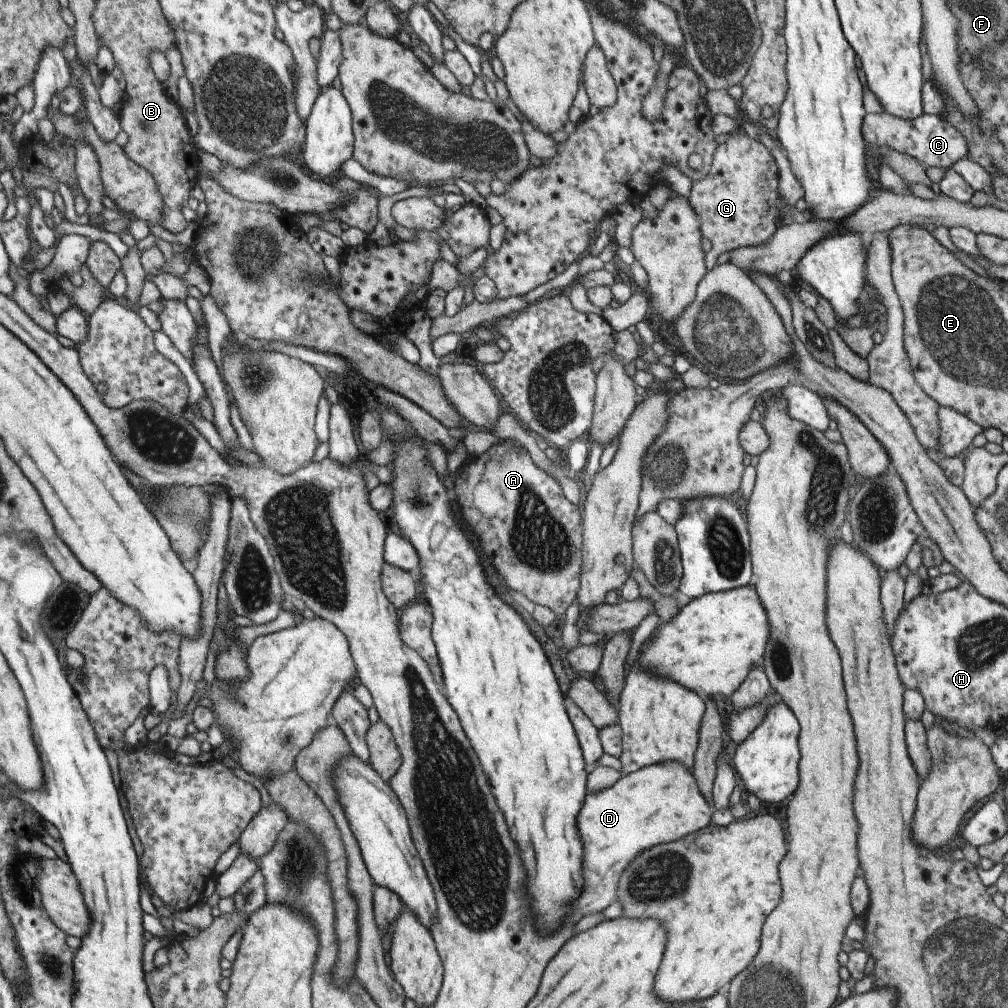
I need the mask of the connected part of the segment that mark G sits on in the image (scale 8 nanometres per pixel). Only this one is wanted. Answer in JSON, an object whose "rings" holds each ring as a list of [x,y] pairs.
{"rings":[[[740,129],[730,134],[730,138],[715,149],[707,176],[692,181],[689,197],[701,221],[701,234],[712,243],[704,258],[707,271],[726,251],[767,244],[780,227],[779,168],[775,159],[764,144],[749,138]]]}

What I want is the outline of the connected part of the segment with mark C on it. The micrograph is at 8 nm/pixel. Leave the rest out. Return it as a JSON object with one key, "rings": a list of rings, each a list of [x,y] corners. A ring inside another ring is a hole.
{"rings":[[[884,112],[866,114],[863,123],[864,141],[889,146],[902,154],[918,159],[925,167],[951,168],[958,160],[966,158],[969,147],[966,138],[944,118],[922,114],[913,120],[900,119]]]}

